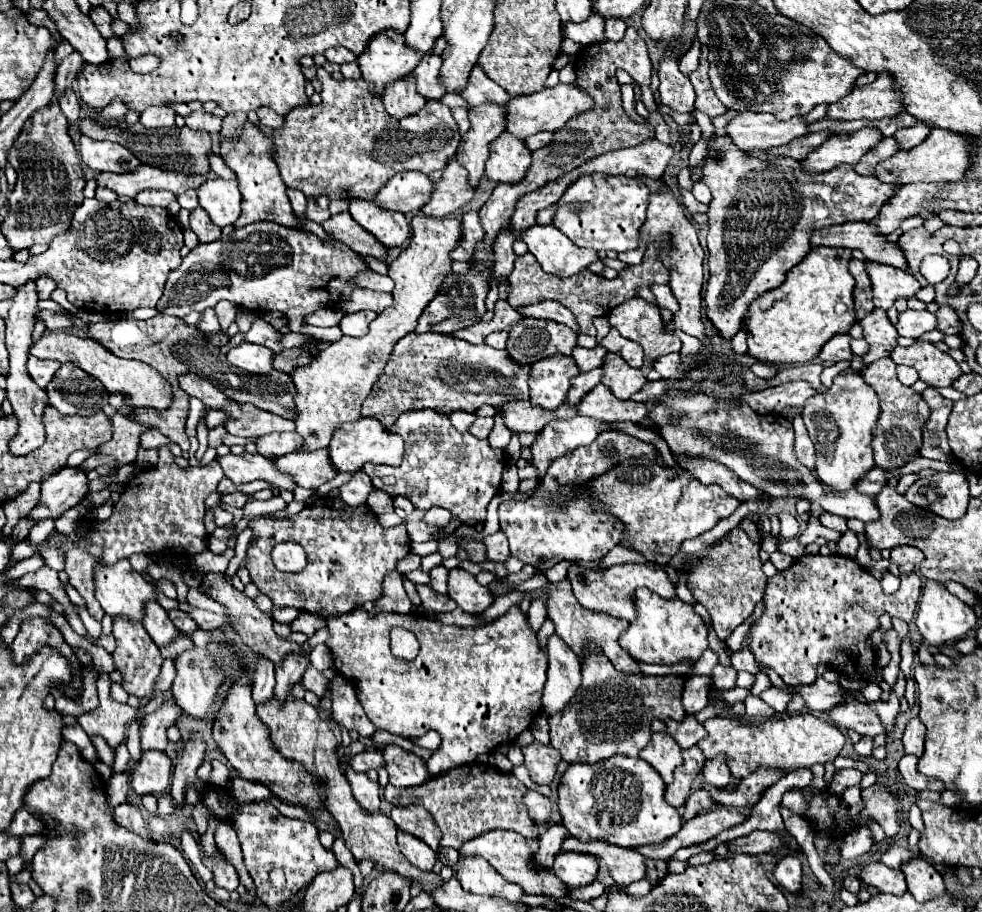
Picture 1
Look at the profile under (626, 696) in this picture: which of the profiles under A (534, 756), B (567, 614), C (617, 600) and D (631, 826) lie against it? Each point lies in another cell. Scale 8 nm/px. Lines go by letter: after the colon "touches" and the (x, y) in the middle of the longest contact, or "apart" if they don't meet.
A: touches (557, 750)
B: touches (607, 657)
C: apart
D: touches (603, 760)

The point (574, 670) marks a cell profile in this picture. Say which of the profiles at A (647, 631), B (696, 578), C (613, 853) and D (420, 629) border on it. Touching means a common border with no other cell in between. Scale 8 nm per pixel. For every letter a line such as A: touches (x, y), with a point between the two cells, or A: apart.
A: apart
B: apart
C: apart
D: touches (545, 680)

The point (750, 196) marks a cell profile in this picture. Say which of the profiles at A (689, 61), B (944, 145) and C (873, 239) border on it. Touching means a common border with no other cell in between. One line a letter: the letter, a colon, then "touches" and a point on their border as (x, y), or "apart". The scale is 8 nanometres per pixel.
A: apart
B: touches (882, 181)
C: touches (833, 225)

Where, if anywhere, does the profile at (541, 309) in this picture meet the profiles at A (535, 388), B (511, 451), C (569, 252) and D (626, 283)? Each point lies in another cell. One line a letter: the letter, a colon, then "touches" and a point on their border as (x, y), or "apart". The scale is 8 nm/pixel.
A: apart
B: apart
C: apart
D: touches (554, 301)

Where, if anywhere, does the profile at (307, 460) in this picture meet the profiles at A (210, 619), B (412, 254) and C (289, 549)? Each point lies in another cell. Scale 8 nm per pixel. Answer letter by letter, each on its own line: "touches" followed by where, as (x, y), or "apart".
A: apart
B: touches (314, 450)
C: apart

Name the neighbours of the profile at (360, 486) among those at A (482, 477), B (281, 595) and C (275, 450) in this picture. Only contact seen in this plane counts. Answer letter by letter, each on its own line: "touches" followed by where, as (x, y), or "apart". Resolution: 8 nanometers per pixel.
A: touches (368, 477)
B: touches (351, 505)
C: apart

